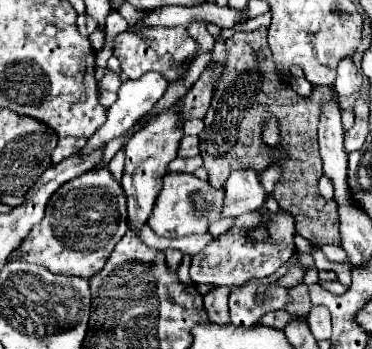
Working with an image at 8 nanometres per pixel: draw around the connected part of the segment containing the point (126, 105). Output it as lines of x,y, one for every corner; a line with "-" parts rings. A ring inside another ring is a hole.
150,72
150,74
144,74
144,76
138,78
138,80
128,80
128,82
124,82
124,84
120,86
120,90
118,90
118,100
108,108
108,120
106,120
106,124
100,126
100,128
94,132
94,136
86,142
86,146
84,146
80,152
86,156
86,154
90,154
90,152
94,152
94,150
98,150
98,148
102,148
102,146
106,146
110,140
124,136
126,130
128,130
130,126
134,126
134,122
136,122
140,116
144,116
146,112
152,110
152,106
164,96
166,88
168,88
168,82
162,80
162,76
160,76
158,72

